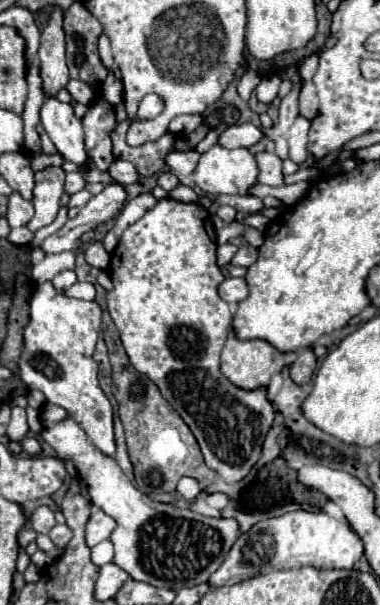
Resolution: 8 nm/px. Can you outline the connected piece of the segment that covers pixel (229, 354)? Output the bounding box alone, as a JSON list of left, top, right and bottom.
[220,327,284,389]

